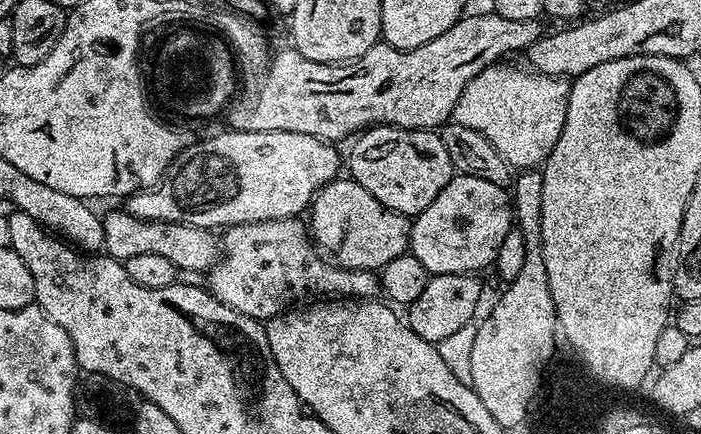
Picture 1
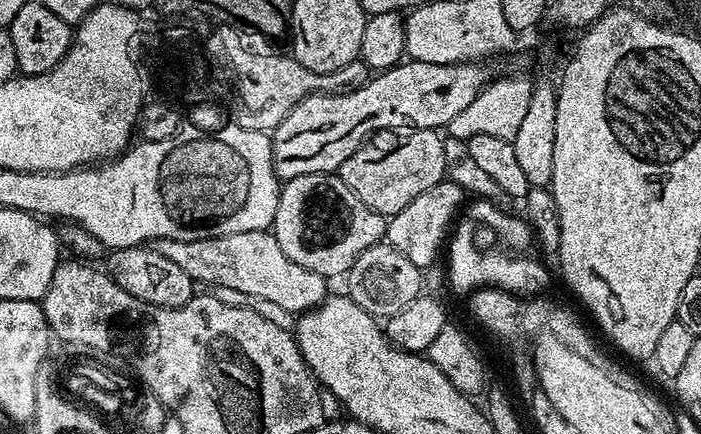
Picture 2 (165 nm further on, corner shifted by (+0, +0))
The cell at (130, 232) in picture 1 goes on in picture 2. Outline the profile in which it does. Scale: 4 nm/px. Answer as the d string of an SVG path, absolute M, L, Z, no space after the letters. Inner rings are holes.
M250 230L246 234L226 234L194 242L158 240L154 247L162 258L170 258L170 262L190 274L197 285L231 286L233 290L242 290L242 294L254 294L257 301L269 300L284 312L309 312L318 307L330 292L329 281L314 274L314 270L306 270L306 266L298 266L298 262L290 262L282 246L278 246L276 237L268 230Z

